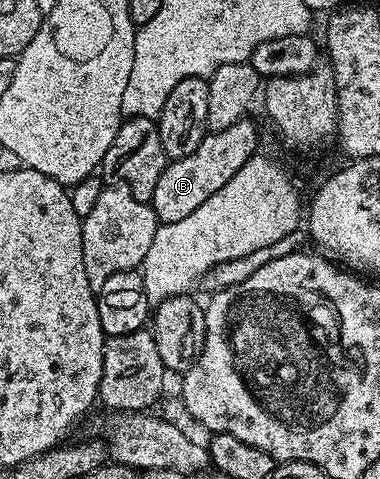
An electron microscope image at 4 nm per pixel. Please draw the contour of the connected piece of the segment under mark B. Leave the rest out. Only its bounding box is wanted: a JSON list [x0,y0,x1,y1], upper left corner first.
[149,117,258,223]

